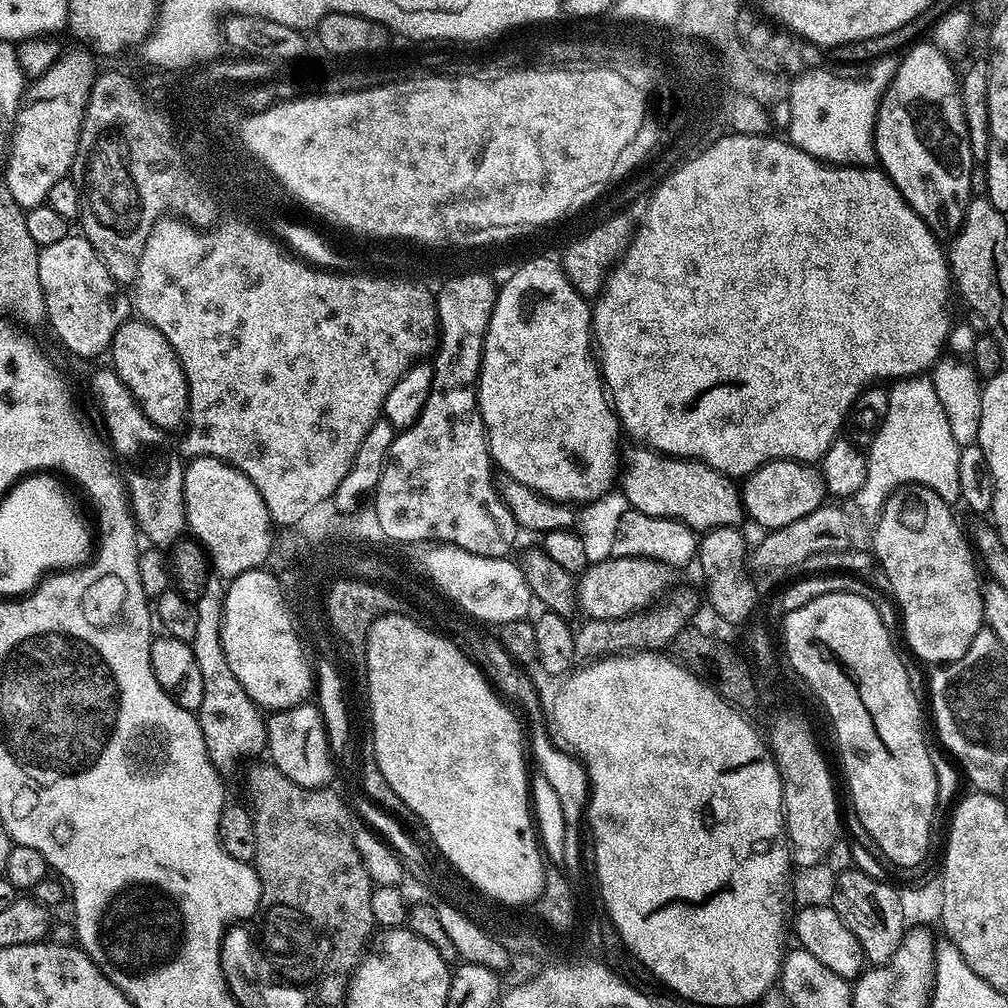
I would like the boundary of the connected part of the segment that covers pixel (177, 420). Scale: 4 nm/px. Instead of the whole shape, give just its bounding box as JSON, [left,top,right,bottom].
[110,318,188,430]

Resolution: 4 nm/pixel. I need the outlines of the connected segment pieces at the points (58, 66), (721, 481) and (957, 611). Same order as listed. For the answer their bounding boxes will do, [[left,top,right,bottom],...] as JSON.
[[3,51,98,210],[618,446,745,534],[870,486,985,666]]

